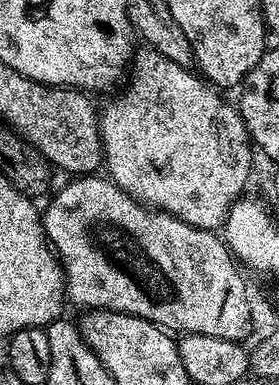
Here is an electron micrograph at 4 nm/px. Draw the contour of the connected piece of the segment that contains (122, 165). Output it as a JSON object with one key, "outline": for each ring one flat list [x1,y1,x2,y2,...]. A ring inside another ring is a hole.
{"outline":[[150,48,136,53,129,70,129,81,122,90,123,94,116,93,116,98,104,110,102,107,99,114,103,161,111,181,136,202,165,210,175,218,185,220,185,224,193,224,202,230,222,227,231,206,239,201,251,178,253,143,238,109,233,108,232,103,230,106,219,95,222,93,198,73,181,64,173,64,173,60,165,60,165,56]]}

